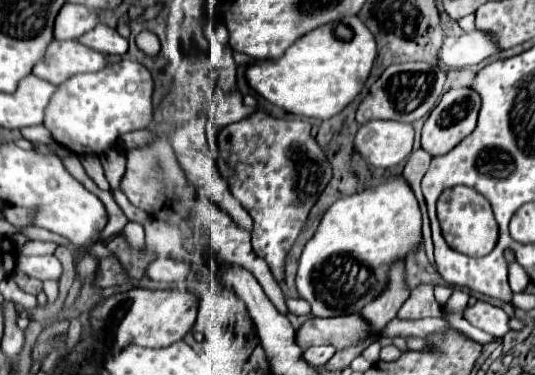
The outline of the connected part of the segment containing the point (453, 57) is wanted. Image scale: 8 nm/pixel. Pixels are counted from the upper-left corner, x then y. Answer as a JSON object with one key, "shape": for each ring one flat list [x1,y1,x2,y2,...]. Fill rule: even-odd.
{"shape":[[473,30,459,38,447,38,439,58,445,62,445,68,461,68,469,64,479,64,489,56,501,52,497,38,487,30]]}

